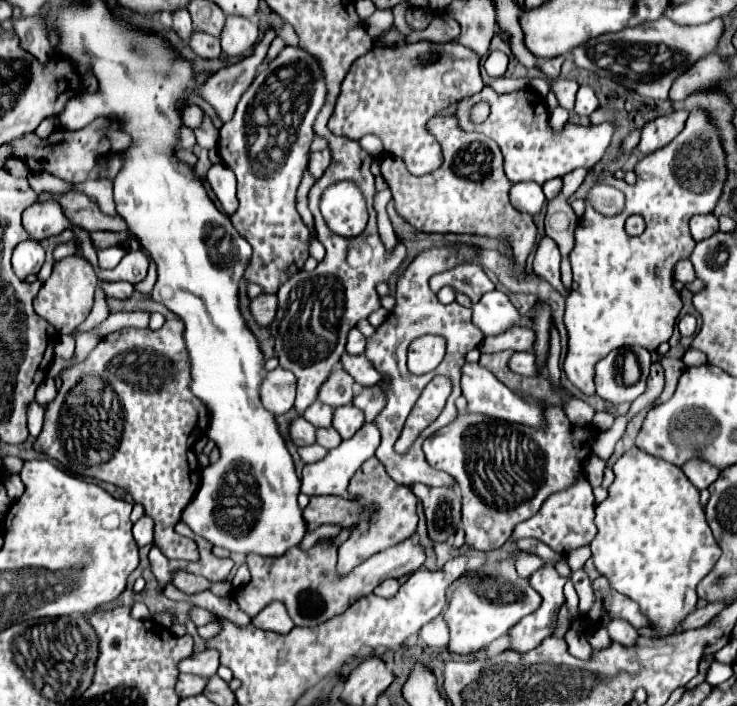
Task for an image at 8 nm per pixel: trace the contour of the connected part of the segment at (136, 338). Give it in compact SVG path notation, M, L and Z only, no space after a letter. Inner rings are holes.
M174 318L166 320L160 330L122 328L108 334L82 364L62 374L62 388L46 408L44 428L34 448L52 460L58 460L76 476L82 474L82 478L112 482L130 492L134 502L142 504L146 516L154 520L154 544L162 550L162 554L172 560L196 562L196 544L190 538L176 534L174 526L180 522L182 510L190 504L200 486L202 468L192 446L200 436L206 434L208 410L196 396L192 396L192 392L188 392L190 362L182 332L182 320ZM106 386L116 394L116 400L102 400L102 390Z

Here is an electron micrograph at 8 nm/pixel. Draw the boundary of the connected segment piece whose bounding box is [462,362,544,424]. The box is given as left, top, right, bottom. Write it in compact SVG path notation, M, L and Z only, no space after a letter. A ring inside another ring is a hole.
M464 364L462 366L462 394L468 400L468 412L486 414L500 420L520 422L520 424L542 424L544 408L534 408L534 404L526 404L526 400L514 396L514 392L504 386L490 370L482 368L480 364Z

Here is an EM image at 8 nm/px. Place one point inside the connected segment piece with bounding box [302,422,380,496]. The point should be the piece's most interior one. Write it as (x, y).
(331, 475)

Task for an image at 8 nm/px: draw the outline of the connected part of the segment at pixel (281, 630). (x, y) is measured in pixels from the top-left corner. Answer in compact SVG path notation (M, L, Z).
M268 604L258 616L252 618L252 624L260 630L270 630L278 634L288 634L294 628L294 622L290 620L284 604Z

